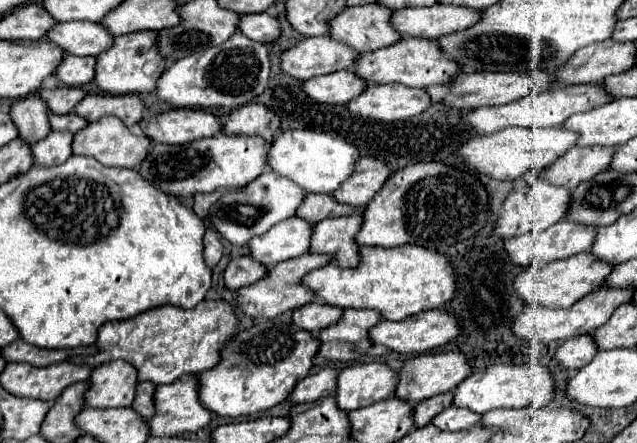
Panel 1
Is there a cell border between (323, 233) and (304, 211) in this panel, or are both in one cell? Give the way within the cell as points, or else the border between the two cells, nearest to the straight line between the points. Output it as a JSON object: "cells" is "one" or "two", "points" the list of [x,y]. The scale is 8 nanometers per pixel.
{"cells":"two","points":[[314,224],[319,223],[319,221],[323,221],[323,219],[328,219],[329,217],[362,214]]}

